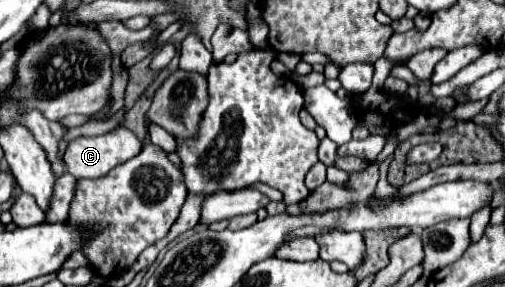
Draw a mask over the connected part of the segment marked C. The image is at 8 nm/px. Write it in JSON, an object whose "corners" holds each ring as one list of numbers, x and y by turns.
{"corners":[[119,126,117,130,111,130,103,136,79,136,69,142,65,150,65,164,67,172,75,178,101,178,117,164,137,156,141,152,141,140,127,128]]}

